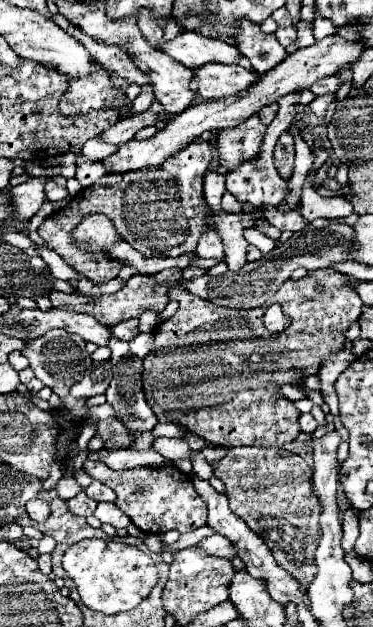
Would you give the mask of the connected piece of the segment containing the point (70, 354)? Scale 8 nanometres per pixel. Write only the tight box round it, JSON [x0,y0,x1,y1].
[23,328,91,420]

